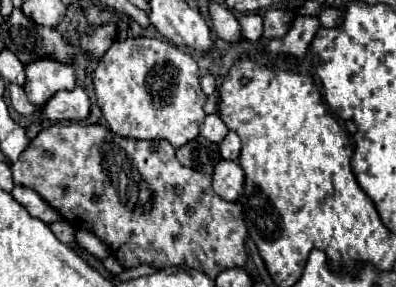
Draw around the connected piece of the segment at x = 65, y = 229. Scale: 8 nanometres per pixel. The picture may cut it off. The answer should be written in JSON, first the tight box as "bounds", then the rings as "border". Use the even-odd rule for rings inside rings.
{"bounds":[51,220,75,244],"border":[[[57,220],[51,226],[51,232],[63,242],[63,244],[73,244],[75,242],[75,228],[67,220]]]}

